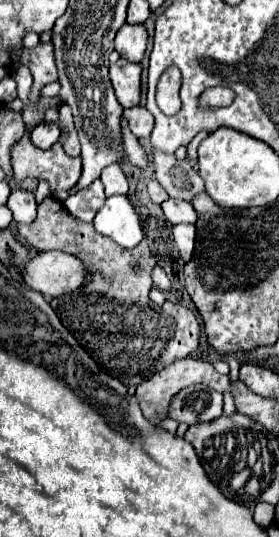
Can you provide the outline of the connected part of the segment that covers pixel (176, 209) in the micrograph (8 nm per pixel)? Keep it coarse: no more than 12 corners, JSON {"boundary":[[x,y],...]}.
{"boundary":[[166,199],[164,215],[172,225],[194,223],[196,211],[188,201]]}

